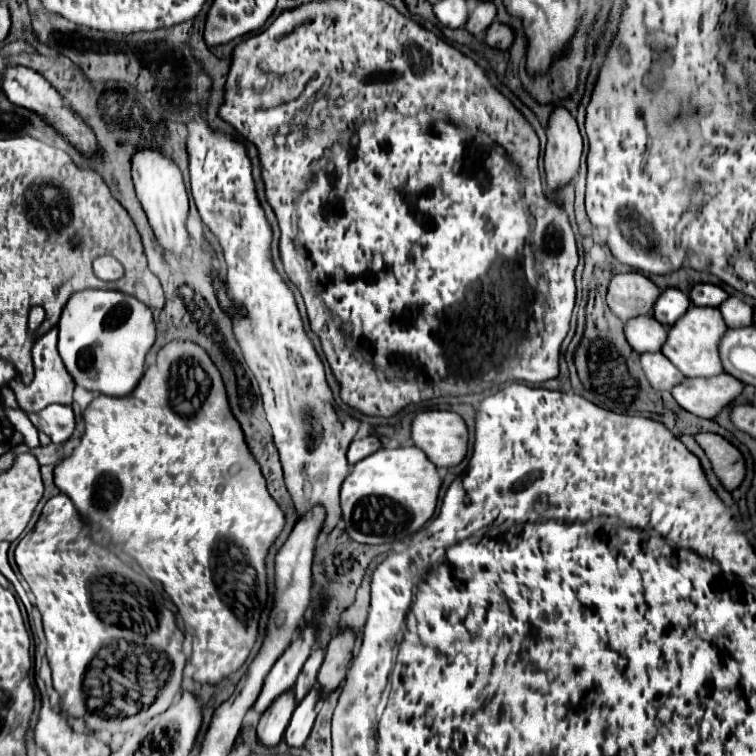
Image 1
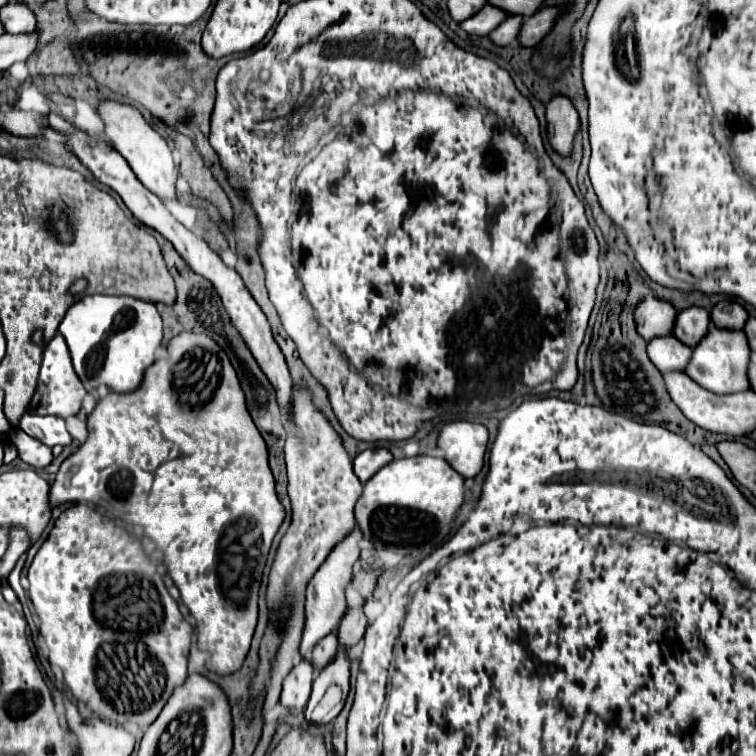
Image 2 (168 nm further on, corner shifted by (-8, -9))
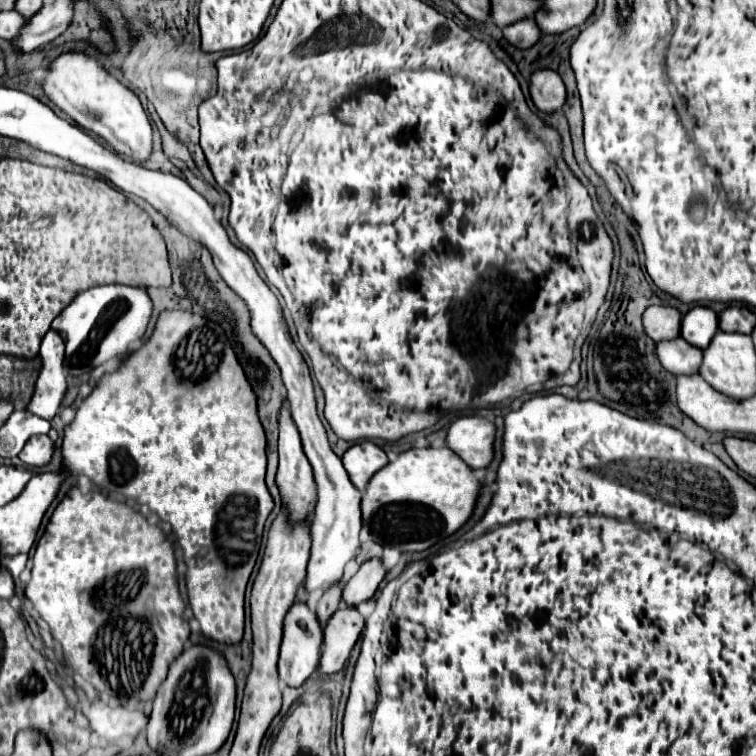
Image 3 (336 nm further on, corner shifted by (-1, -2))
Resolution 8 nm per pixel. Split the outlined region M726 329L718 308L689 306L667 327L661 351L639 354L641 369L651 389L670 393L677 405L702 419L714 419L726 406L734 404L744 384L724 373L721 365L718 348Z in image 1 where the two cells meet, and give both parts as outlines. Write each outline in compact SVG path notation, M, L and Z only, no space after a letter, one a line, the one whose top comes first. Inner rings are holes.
M691 305L680 318L667 327L661 347L662 354L667 356L682 374L690 378L717 376L724 372L718 348L721 335L726 329L726 323L718 308Z
M662 351L639 354L639 362L651 389L670 393L677 405L702 419L714 419L726 406L734 404L744 389L743 382L724 372L717 376L690 378L682 374Z

